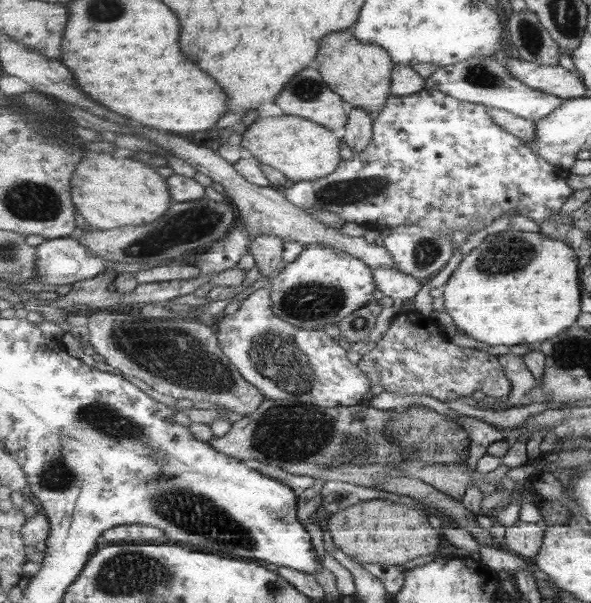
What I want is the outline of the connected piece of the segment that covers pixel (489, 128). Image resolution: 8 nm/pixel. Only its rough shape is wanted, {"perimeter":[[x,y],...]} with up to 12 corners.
{"perimeter":[[439,90],[391,94],[372,143],[281,192],[386,228],[538,225],[569,173]]}

